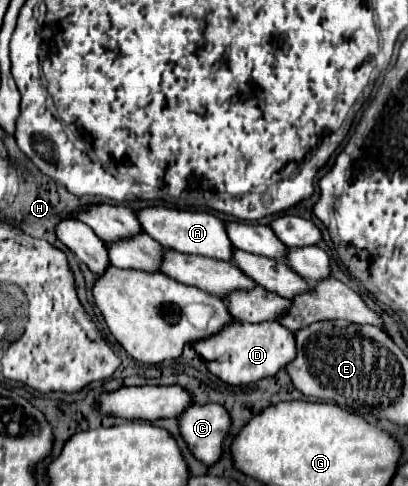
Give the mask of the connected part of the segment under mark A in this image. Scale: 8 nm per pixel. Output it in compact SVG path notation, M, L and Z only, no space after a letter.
M152 206L152 208L140 210L138 220L142 220L142 228L146 228L146 234L158 240L164 248L170 248L182 254L196 254L196 256L206 256L214 260L226 260L226 262L232 262L234 258L234 244L226 234L224 222L210 212L204 212L204 210L190 212L190 210L172 210L164 206Z

